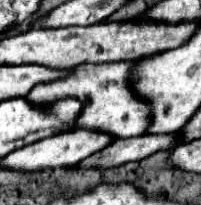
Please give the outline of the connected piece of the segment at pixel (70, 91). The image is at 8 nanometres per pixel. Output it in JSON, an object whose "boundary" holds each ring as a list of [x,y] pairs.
{"boundary":[[[134,62],[120,64],[100,64],[100,66],[78,66],[76,78],[66,78],[64,82],[48,82],[48,86],[34,86],[28,94],[28,102],[34,106],[50,106],[58,100],[76,98],[82,102],[82,112],[78,114],[72,130],[92,130],[116,138],[132,138],[144,134],[148,128],[148,106],[126,90],[126,78]]]}

